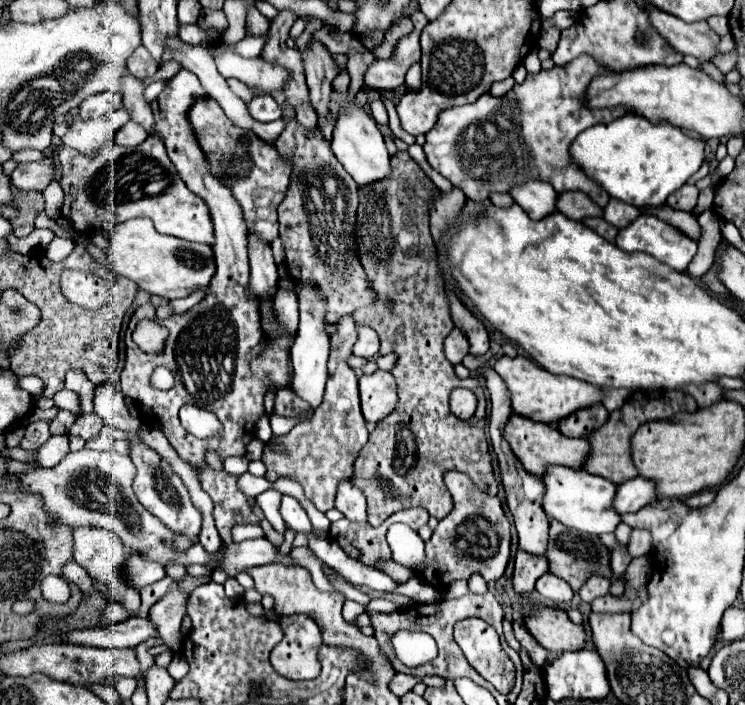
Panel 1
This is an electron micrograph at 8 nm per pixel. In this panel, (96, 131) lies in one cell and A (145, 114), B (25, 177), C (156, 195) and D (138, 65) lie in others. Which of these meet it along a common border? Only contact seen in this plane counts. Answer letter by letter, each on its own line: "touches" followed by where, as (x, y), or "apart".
A: touches (127, 112)
B: apart
C: touches (87, 155)
D: apart

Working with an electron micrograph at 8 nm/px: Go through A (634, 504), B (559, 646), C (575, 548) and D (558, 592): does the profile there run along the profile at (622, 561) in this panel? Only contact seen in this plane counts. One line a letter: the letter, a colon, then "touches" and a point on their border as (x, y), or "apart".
A: apart
B: apart
C: touches (611, 568)
D: apart

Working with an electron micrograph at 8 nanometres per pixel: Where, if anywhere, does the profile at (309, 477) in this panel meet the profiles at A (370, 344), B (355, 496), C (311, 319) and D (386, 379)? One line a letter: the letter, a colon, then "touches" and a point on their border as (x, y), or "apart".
A: touches (356, 341)
B: touches (337, 488)
C: touches (327, 377)
D: touches (360, 400)

